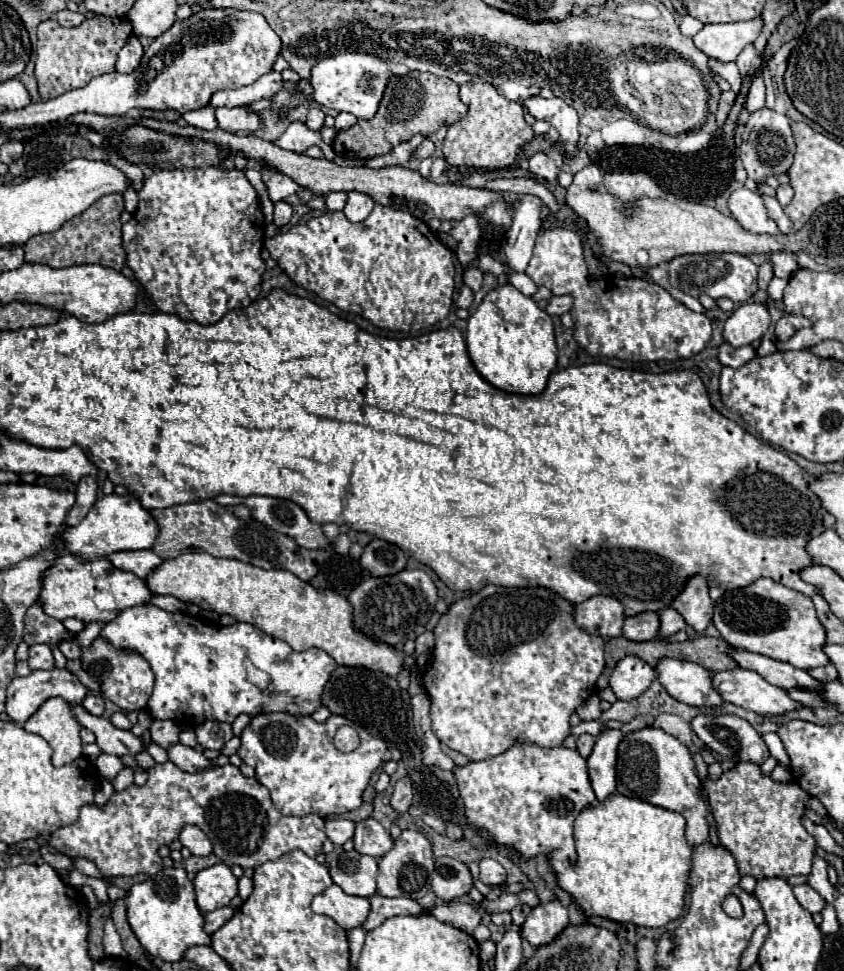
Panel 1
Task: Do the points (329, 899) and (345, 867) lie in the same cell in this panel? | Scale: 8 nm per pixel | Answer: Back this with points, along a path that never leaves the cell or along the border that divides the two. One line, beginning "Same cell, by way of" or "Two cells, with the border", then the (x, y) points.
Two cells, with the border (333, 883), (336, 883), (338, 886), (340, 886), (340, 888), (342, 888), (342, 890), (344, 890), (346, 894), (366, 897), (370, 899)

